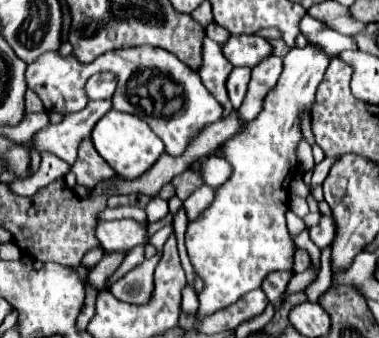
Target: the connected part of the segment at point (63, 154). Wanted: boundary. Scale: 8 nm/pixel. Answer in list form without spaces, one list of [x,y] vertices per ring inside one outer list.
[[[98,100],[98,102],[88,102],[86,108],[74,114],[66,114],[62,122],[58,124],[48,124],[46,128],[38,130],[30,142],[22,144],[28,152],[38,150],[38,154],[50,152],[56,154],[58,158],[66,160],[72,164],[76,160],[78,144],[80,140],[88,138],[94,124],[112,108],[110,100]]]

